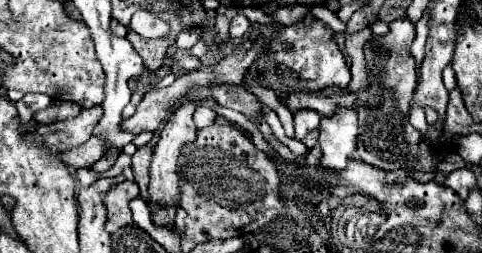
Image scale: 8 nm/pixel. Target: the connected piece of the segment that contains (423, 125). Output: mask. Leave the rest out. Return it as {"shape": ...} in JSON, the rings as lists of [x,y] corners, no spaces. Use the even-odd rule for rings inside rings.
{"shape":[[[413,108],[411,110],[411,124],[421,132],[421,140],[427,144],[427,122],[425,122],[425,112],[423,108]]]}

